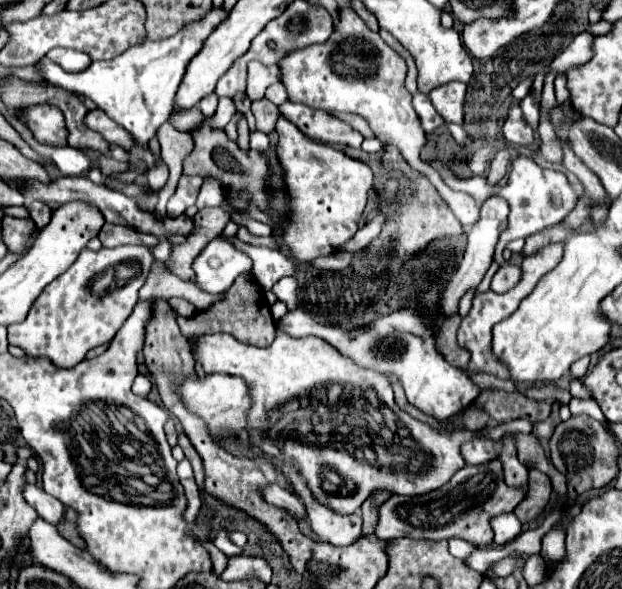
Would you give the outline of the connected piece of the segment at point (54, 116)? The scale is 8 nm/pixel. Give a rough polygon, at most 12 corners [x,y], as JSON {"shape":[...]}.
{"shape":[[34,104],[18,110],[40,144],[68,144],[58,106]]}

